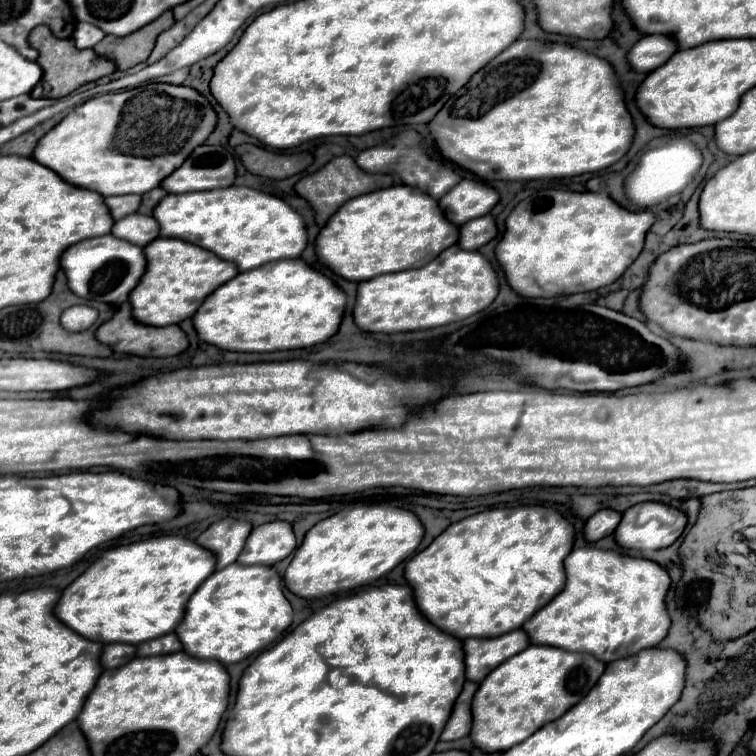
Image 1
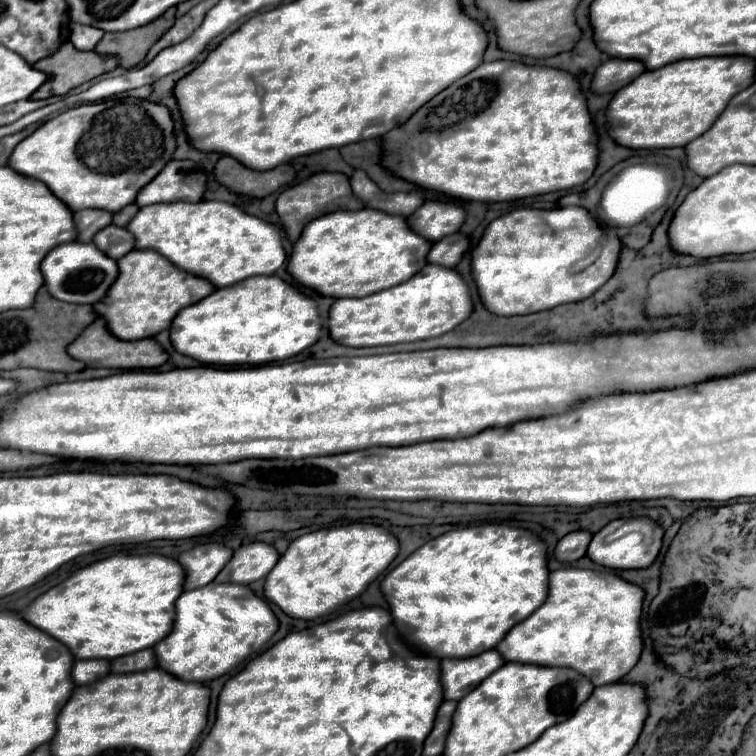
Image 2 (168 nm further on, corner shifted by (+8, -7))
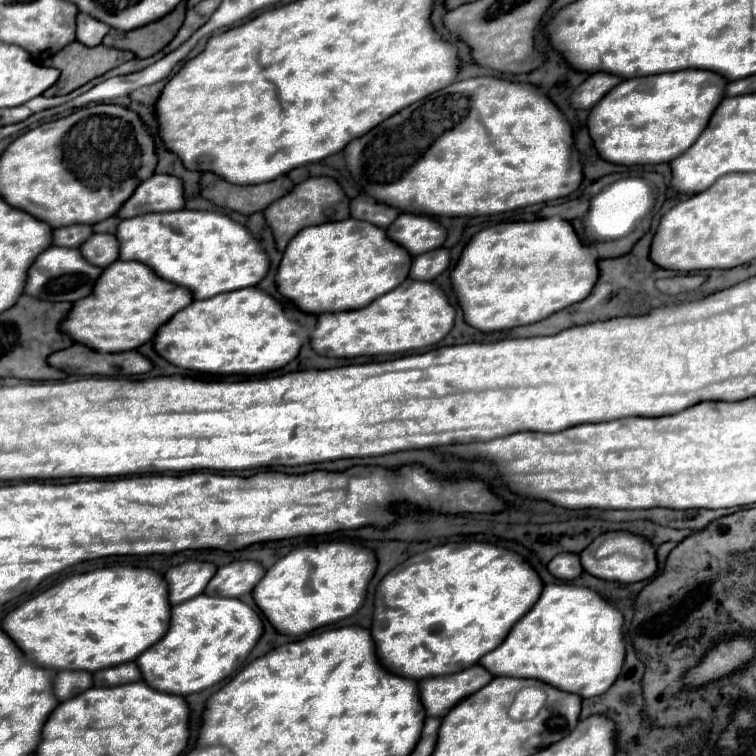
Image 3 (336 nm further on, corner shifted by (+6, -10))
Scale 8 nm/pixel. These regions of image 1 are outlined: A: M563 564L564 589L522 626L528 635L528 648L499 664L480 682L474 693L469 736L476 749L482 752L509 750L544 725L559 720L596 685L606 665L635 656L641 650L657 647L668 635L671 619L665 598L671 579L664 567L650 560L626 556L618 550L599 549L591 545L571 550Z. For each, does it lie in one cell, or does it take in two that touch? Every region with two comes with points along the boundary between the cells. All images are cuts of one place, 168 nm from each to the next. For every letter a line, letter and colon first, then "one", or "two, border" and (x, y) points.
A: two, border (529, 645), (531, 643), (553, 645), (570, 651), (591, 653), (605, 665)

